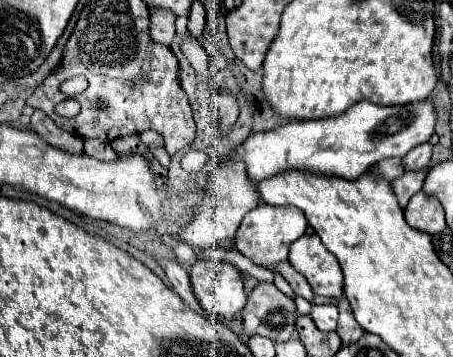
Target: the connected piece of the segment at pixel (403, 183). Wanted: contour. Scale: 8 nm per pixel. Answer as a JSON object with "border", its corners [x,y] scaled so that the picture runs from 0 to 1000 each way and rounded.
{"border":[[[940,462],[940,468],[923,473],[923,479],[892,479],[879,501],[865,507],[870,541],[874,541],[879,569],[883,569],[887,580],[896,580],[901,563],[905,563],[905,552],[932,529],[936,496],[940,496],[940,485],[949,479],[949,468],[954,468],[954,462]]]}

